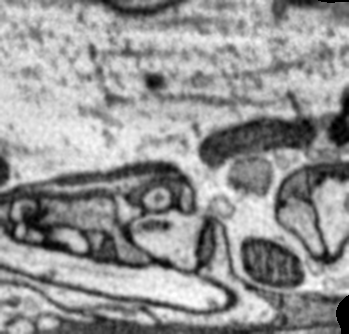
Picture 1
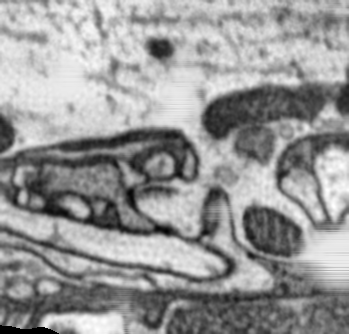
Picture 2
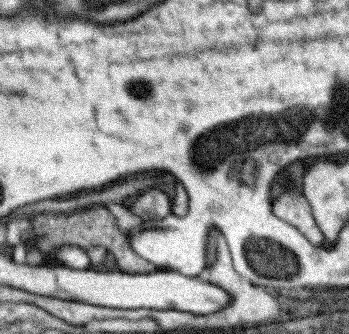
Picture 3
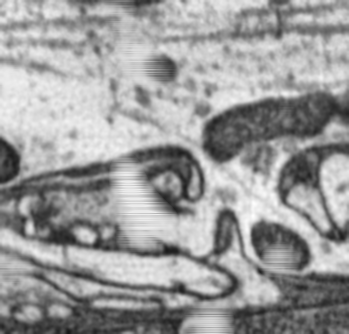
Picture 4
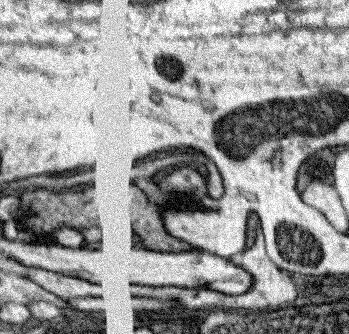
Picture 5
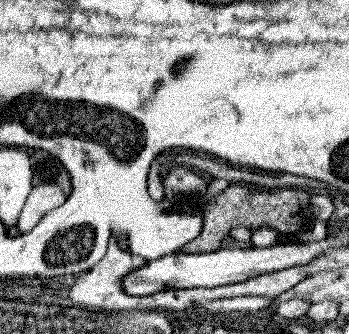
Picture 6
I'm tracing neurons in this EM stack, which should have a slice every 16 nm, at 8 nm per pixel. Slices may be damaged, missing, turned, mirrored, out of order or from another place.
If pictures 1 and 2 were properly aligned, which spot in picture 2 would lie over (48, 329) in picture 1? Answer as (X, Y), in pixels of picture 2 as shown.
(49, 294)

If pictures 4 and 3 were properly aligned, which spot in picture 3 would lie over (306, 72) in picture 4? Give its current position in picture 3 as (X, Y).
(285, 83)

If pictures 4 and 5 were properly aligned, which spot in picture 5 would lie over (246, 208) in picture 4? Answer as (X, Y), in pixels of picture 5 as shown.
(268, 206)

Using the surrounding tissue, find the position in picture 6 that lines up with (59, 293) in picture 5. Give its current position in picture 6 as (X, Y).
(276, 292)

